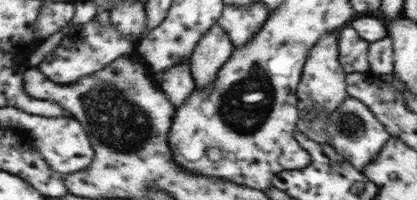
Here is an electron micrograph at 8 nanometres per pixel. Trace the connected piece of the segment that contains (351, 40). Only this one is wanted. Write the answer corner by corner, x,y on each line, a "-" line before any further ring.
342,26
336,32
337,61
346,73
367,72
369,70
369,41
362,40
352,26

